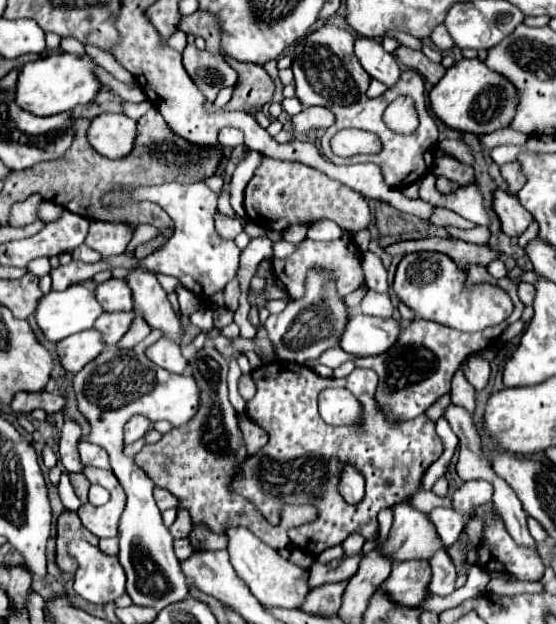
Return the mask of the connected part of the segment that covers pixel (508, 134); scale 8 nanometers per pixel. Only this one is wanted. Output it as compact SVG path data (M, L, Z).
M511 127L507 129L501 129L501 131L495 131L495 133L489 133L489 135L483 135L481 137L481 143L489 149L497 147L497 145L523 145L529 137L521 131L515 131Z

